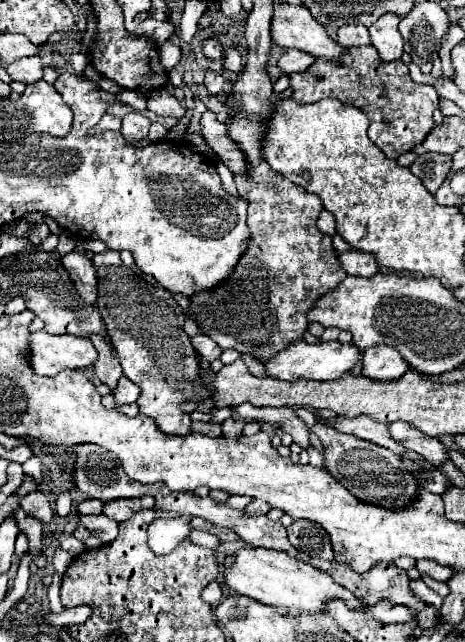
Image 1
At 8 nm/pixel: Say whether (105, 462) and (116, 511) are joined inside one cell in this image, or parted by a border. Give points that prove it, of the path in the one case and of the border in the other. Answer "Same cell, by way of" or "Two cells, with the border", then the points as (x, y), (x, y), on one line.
Two cells, with the border (105, 503), (111, 502), (113, 501), (113, 499), (143, 498), (144, 496), (149, 495)

